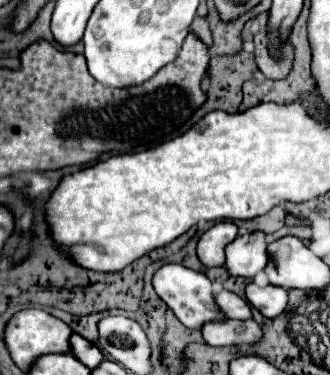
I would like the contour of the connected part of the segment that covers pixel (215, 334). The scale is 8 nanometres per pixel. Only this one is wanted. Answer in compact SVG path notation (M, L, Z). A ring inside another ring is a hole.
M225 320L203 326L203 338L209 346L239 346L261 340L261 326L255 320Z

